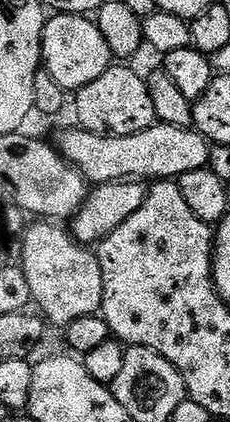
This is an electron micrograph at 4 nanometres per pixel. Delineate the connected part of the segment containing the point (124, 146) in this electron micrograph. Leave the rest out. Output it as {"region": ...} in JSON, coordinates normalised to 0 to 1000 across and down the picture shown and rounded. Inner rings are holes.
{"region":[[[691,289],[561,322],[430,322],[317,299],[265,318],[252,358],[400,441],[461,431],[765,427],[791,412],[826,412],[826,403],[878,403],[913,389],[904,329],[848,301],[778,303]]]}

